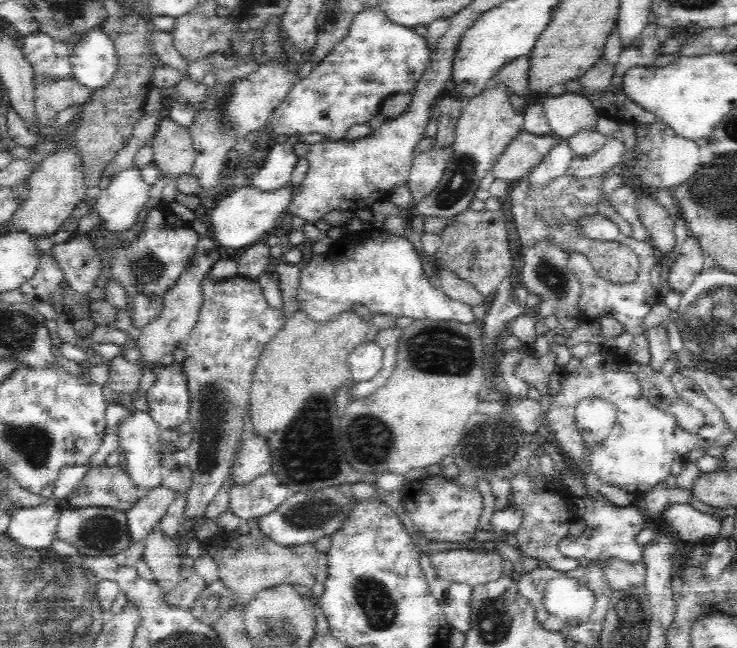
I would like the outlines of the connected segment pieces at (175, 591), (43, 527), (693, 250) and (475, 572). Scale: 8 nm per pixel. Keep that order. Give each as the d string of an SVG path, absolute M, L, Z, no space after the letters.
M182 566L172 588L161 592L161 601L170 608L182 607L190 610L206 586L194 566Z
M48 498L44 506L40 508L20 508L15 509L11 514L8 528L5 534L14 544L22 548L32 550L45 549L51 546L55 539L55 532L59 521L59 516L62 508L65 505L63 502L56 500L56 498Z
M694 237L686 238L676 260L668 270L667 282L661 290L683 293L704 270L704 260L705 256L697 240Z
M466 549L439 551L429 557L431 567L441 579L466 583L471 587L504 576L502 559L496 550L488 553Z

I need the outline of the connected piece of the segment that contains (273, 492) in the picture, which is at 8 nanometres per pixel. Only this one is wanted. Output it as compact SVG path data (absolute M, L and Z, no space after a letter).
M271 473L254 482L230 489L230 506L243 521L262 518L274 512L287 498L287 488Z

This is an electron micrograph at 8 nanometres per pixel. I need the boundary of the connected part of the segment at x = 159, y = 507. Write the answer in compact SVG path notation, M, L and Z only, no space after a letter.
M164 483L141 495L136 506L132 506L127 516L126 532L129 544L140 544L152 527L166 514L166 509L178 495L178 491Z

